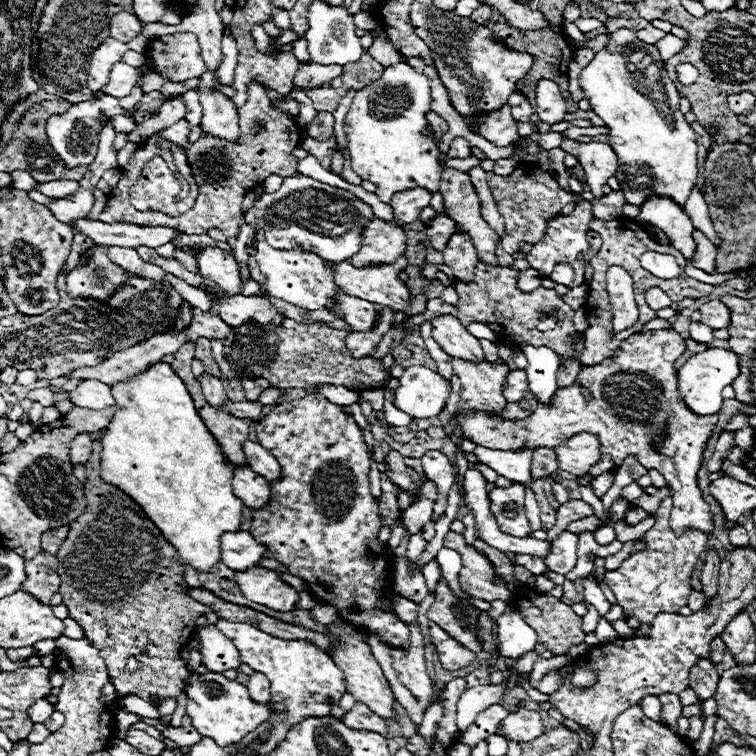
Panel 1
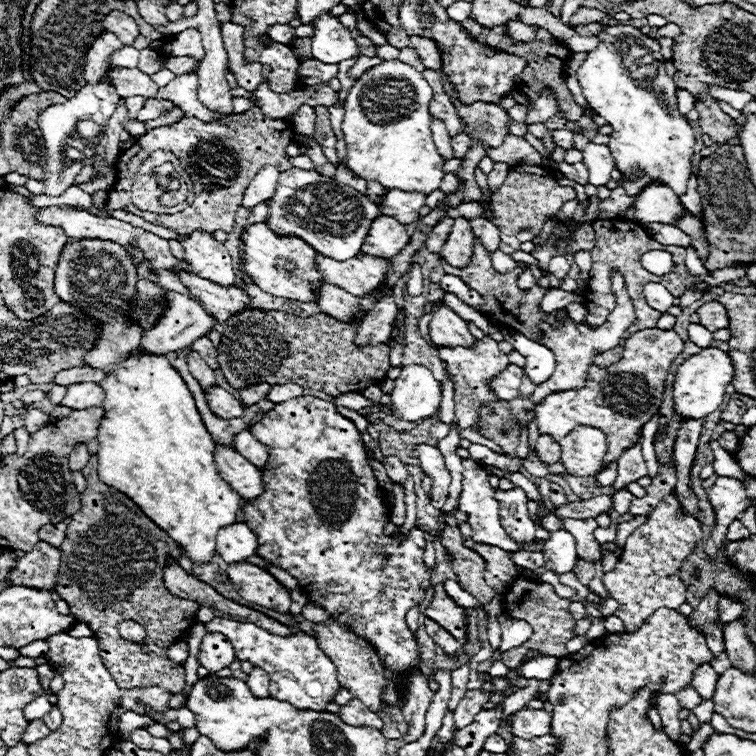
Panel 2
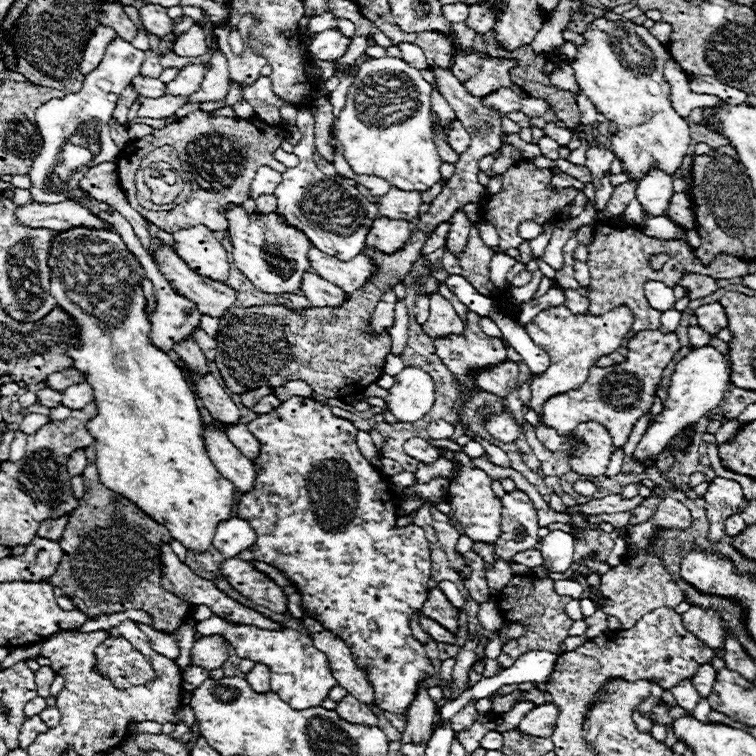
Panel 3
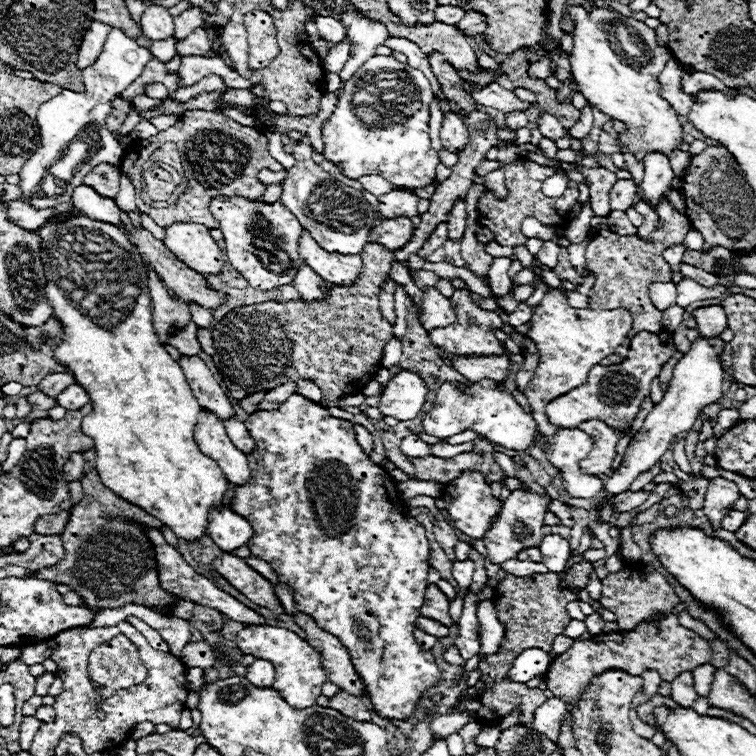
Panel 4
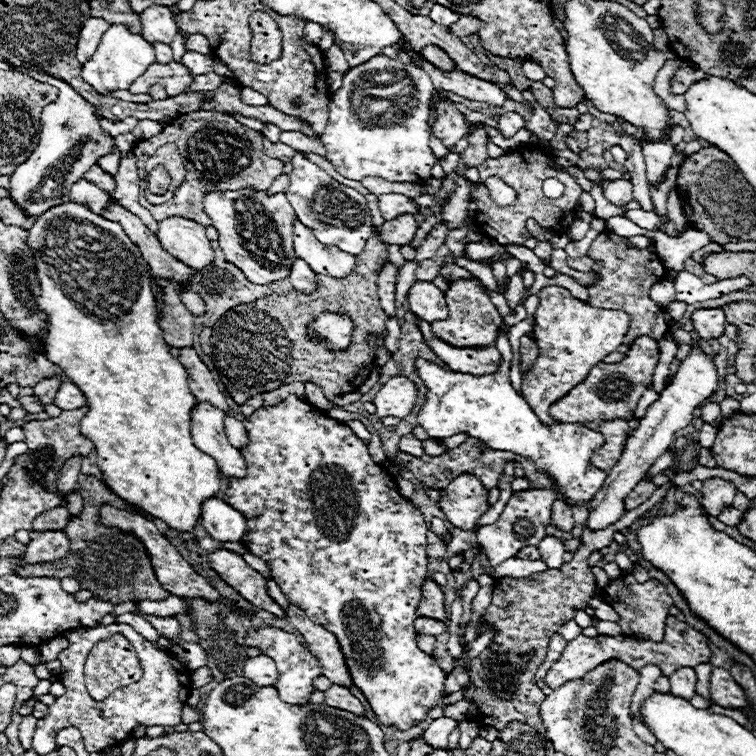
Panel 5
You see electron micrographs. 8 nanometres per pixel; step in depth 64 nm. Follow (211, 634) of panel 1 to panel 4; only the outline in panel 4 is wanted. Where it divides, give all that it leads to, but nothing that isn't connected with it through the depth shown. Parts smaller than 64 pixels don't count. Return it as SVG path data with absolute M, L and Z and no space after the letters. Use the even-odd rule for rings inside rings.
M188 642L182 648L182 664L188 668L210 668L214 664L214 652L206 642Z

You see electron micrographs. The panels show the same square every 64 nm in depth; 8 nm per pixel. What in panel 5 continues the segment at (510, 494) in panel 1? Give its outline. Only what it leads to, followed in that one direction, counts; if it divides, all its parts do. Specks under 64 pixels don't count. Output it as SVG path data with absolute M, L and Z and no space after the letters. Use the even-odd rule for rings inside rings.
M524 490L524 492L514 492L514 496L508 500L502 516L490 524L482 526L478 530L478 544L484 548L484 554L488 556L490 566L498 566L508 558L514 558L516 552L522 546L538 546L538 542L546 536L546 526L550 524L550 514L552 514L552 504L556 500L554 490Z

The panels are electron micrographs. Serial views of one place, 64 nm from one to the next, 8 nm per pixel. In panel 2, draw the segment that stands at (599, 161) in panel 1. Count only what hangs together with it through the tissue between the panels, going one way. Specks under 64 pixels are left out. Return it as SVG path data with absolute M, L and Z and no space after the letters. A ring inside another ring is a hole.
M552 130L552 138L554 138L556 146L560 146L560 148L564 148L564 150L574 148L574 146L572 146L572 132L570 132L570 130ZM586 144L586 148L582 148L584 154L584 164L590 172L590 184L594 186L602 186L610 180L610 172L614 170L614 158L610 154L608 146L600 146L600 144Z

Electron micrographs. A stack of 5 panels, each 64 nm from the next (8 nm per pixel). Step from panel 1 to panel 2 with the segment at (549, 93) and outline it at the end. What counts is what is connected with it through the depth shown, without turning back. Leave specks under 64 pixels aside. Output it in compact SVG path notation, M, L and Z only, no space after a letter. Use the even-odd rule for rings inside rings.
M542 94L534 102L524 102L524 106L528 108L528 114L526 114L526 124L534 124L538 122L546 122L550 120L552 116L558 114L558 102L546 94Z

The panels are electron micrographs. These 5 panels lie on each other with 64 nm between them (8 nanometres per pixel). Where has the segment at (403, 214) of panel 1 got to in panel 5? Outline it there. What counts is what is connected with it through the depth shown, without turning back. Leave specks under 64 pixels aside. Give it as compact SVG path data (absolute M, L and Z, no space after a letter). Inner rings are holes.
M382 194L378 196L378 208L384 220L394 220L398 214L416 214L416 206L408 196L402 194Z

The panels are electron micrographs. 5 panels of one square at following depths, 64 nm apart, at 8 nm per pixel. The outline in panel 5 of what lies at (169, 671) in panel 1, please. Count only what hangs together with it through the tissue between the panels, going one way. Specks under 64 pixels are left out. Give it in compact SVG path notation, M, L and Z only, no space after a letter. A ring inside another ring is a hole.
M88 476L82 482L80 490L84 502L84 510L78 518L70 520L66 526L66 534L70 538L70 552L68 556L54 560L54 562L44 562L44 564L20 564L16 568L18 576L42 576L42 574L56 574L58 578L64 576L74 576L82 588L88 588L94 598L114 598L114 602L128 602L128 600L160 600L170 596L160 582L156 580L156 574L150 566L150 558L146 554L146 548L138 538L132 534L122 534L120 530L106 528L98 524L98 506L102 502L110 502L112 506L118 506L120 510L128 510L128 504L120 500L118 496L110 494L106 484L96 480L94 476ZM122 634L98 642L84 664L86 688L94 700L110 696L116 688L142 678L142 666Z

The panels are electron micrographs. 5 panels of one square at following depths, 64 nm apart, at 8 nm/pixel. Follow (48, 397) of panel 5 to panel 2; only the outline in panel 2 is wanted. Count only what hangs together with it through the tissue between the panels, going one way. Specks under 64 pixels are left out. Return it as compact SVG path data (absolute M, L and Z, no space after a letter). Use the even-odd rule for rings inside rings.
M68 368L54 376L54 384L58 386L70 386L78 382L98 382L104 378L104 372L94 368Z

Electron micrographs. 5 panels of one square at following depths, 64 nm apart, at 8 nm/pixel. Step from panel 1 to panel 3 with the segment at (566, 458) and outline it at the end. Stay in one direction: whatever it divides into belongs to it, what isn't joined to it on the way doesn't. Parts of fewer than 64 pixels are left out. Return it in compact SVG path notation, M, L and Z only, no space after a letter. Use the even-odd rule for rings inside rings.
M582 422L572 434L582 438L588 444L588 450L578 458L570 458L570 468L580 476L604 474L614 448L610 432L598 422Z

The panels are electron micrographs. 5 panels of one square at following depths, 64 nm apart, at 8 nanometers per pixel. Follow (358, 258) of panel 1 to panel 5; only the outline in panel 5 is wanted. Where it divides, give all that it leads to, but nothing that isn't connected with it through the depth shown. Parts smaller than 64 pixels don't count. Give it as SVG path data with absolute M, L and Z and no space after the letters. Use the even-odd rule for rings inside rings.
M400 214L394 218L394 222L384 222L382 226L382 238L390 244L402 246L410 244L414 240L414 234L418 230L418 222L412 214Z

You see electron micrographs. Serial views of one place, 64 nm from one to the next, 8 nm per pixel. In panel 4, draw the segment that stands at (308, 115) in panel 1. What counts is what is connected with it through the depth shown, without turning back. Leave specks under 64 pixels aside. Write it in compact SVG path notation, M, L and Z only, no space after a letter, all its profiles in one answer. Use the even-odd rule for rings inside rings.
M304 138L302 142L304 144L294 146L292 154L296 158L296 164L288 170L288 176L284 178L280 200L286 204L288 210L292 210L300 226L306 228L316 242L318 242L318 228L328 228L326 238L320 238L320 246L324 246L330 252L340 252L340 254L360 254L364 244L368 242L370 228L376 222L374 218L368 216L372 214L370 204L362 198L362 192L346 184L340 184L328 172L324 172L318 164L314 164L312 144L308 142L308 138Z

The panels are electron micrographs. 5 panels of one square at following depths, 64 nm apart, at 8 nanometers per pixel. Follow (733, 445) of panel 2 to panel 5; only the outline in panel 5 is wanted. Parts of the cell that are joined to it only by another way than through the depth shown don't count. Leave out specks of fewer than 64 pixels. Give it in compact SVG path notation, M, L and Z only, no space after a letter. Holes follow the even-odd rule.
M726 394L726 398L720 402L720 416L716 418L714 426L718 426L726 416L732 416L732 414L736 414L736 412L740 412L740 402L738 402L736 398L732 398L732 396Z

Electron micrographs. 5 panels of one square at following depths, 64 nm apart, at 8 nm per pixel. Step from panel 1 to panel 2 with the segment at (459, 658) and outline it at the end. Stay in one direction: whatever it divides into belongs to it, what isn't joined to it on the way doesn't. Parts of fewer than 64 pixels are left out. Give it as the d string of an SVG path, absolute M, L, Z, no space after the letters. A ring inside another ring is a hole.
M426 618L424 624L426 624L426 632L432 636L432 640L434 640L438 646L442 646L442 648L446 650L446 654L462 654L462 644L460 644L450 632L442 630L442 626L438 626L438 624L436 624L434 620L430 620L430 618Z

